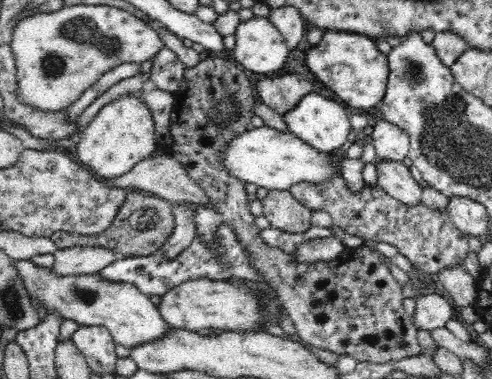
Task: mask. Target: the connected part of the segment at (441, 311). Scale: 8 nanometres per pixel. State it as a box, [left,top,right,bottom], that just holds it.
[412,296,453,330]

